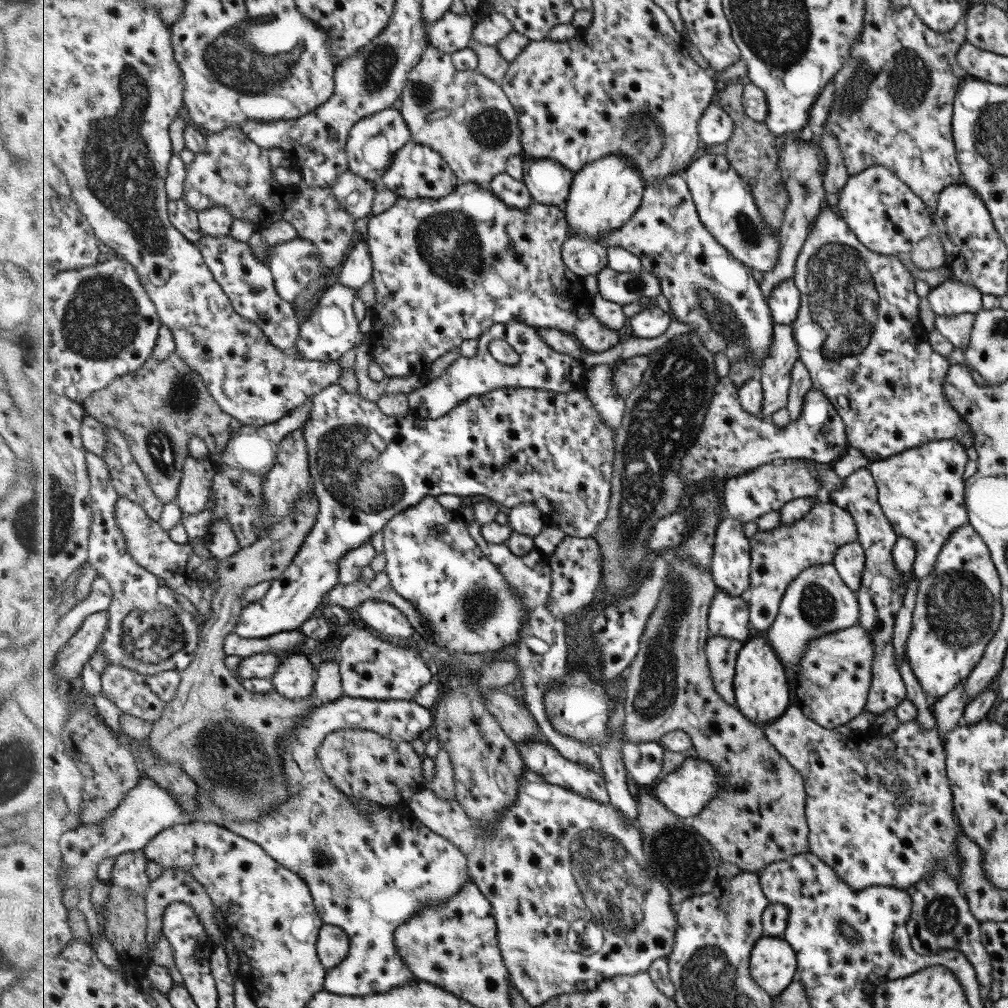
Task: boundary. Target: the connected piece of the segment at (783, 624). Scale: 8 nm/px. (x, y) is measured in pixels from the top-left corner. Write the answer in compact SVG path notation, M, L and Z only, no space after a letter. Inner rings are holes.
M831 563L801 570L801 574L785 591L776 621L767 632L768 640L786 666L789 679L793 679L796 685L801 672L800 658L810 640L851 628L858 624L859 616L859 600L855 592L840 578Z

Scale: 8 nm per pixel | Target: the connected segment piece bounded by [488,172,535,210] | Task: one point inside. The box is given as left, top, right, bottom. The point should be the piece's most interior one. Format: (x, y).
(514, 192)

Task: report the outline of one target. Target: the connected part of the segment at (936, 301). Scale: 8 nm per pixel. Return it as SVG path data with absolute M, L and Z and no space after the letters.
M947 279L937 288L930 289L925 297L931 310L939 316L975 314L982 309L983 295L970 284Z

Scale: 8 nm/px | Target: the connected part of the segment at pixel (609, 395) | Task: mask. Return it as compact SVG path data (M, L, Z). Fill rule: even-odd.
M599 364L588 371L587 394L596 404L601 420L618 430L622 426L626 411L626 400L623 400L613 388L613 366Z

